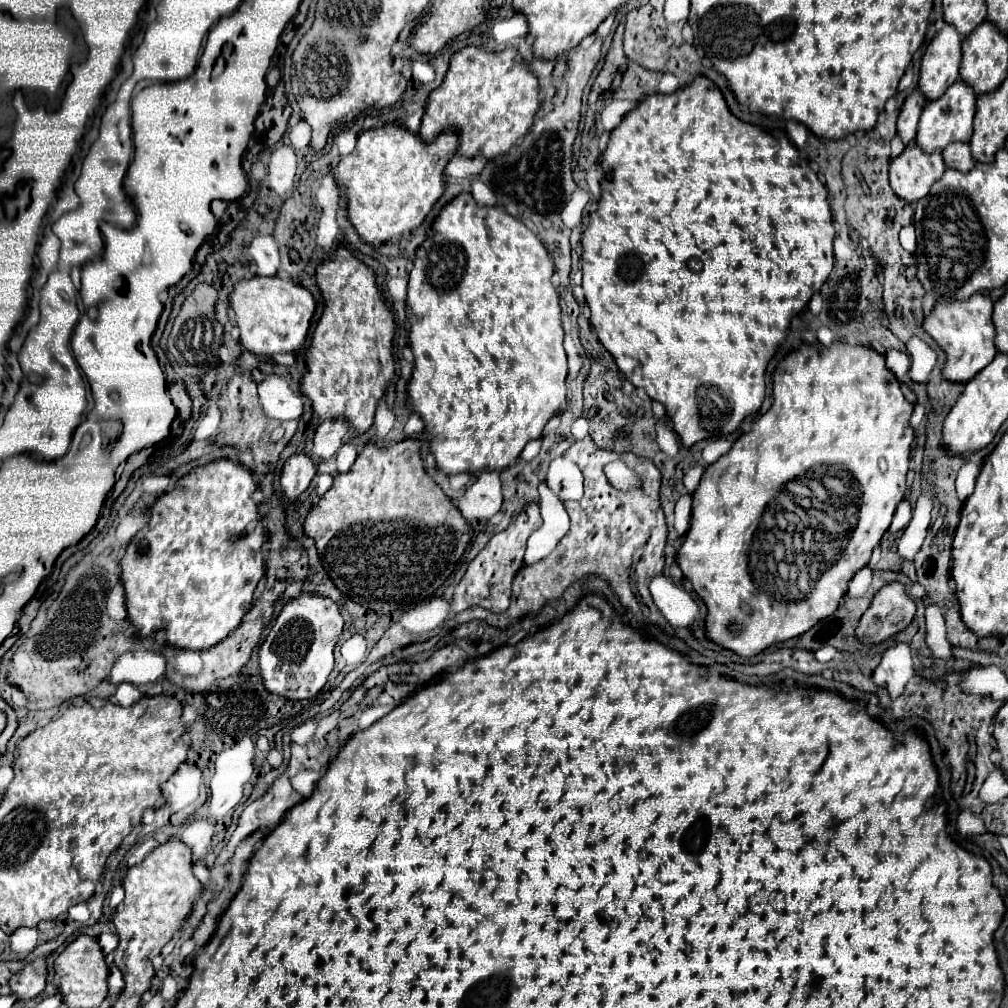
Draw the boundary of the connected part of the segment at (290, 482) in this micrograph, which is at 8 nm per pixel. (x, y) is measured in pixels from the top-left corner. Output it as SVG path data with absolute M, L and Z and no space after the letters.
M298 453L298 455L292 455L284 469L282 469L282 477L280 477L280 489L282 489L282 495L294 503L298 499L298 495L302 495L312 477L316 475L316 465L312 463L312 459L304 453Z

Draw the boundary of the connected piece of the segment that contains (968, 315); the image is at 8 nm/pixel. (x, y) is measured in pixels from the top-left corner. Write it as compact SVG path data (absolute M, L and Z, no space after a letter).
M974 293L964 301L936 303L932 311L924 317L924 331L930 333L936 339L936 343L946 351L948 361L944 365L944 377L950 377L950 381L966 383L994 359L996 347L994 347L992 305L994 301L988 295Z

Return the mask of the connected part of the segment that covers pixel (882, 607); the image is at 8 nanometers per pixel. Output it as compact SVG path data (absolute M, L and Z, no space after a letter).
M900 581L884 585L868 611L862 615L856 635L866 643L880 643L902 631L914 617L916 603L908 597L906 585Z

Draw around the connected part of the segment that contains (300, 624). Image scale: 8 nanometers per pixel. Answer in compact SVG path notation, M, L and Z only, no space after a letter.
M304 593L290 599L258 647L258 673L264 687L288 701L302 701L318 695L334 667L332 651L342 627L340 605L330 597Z

